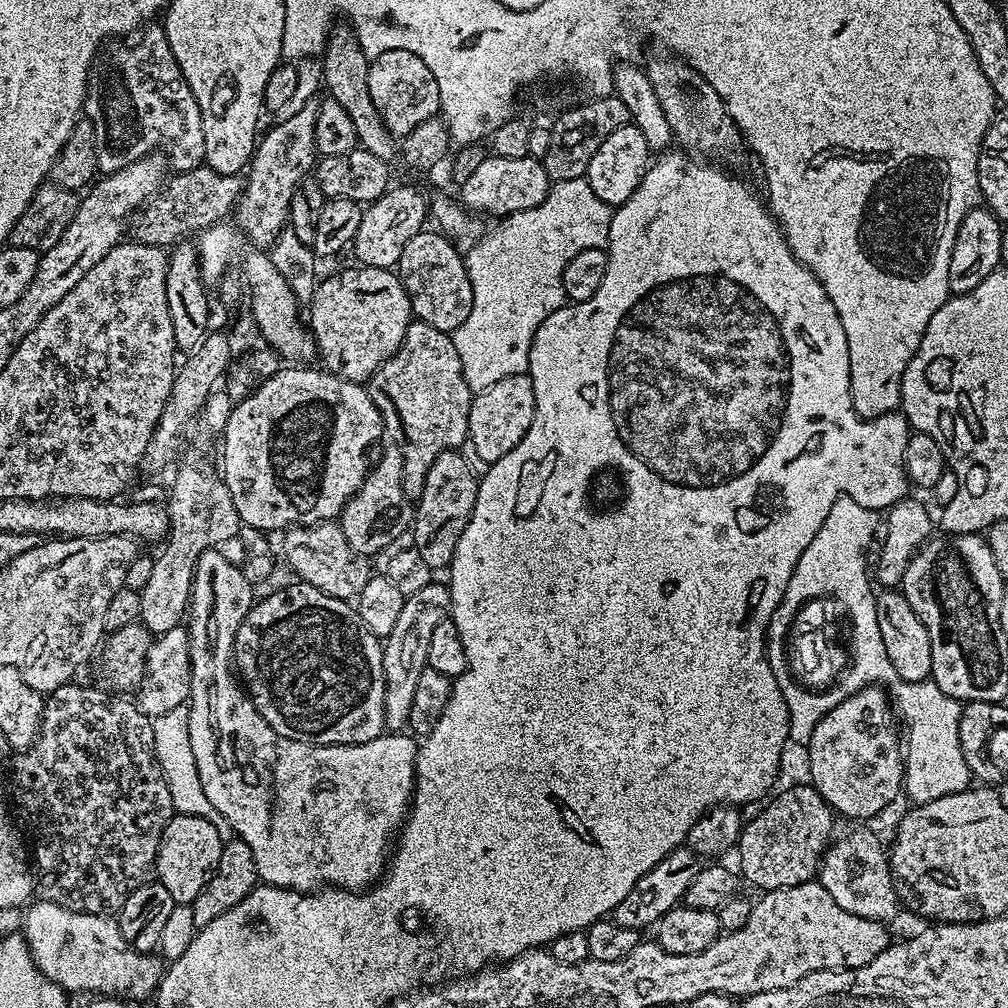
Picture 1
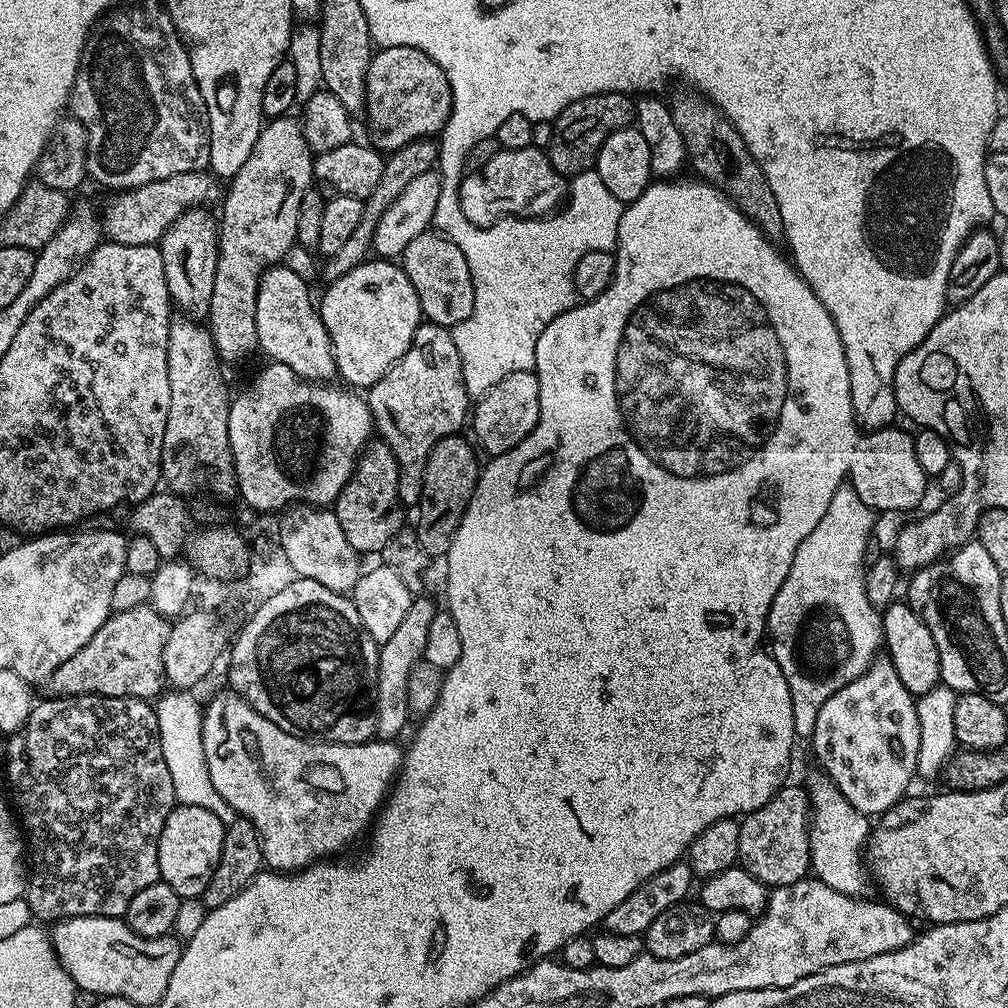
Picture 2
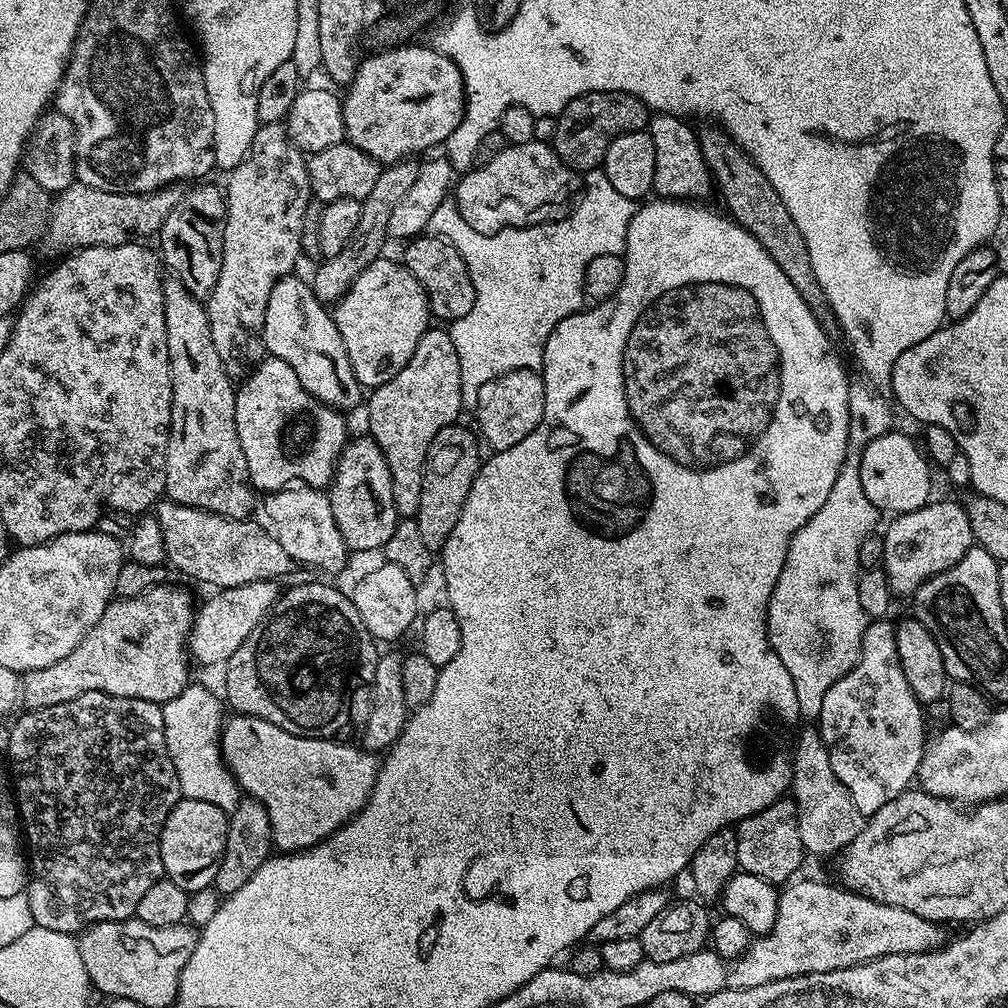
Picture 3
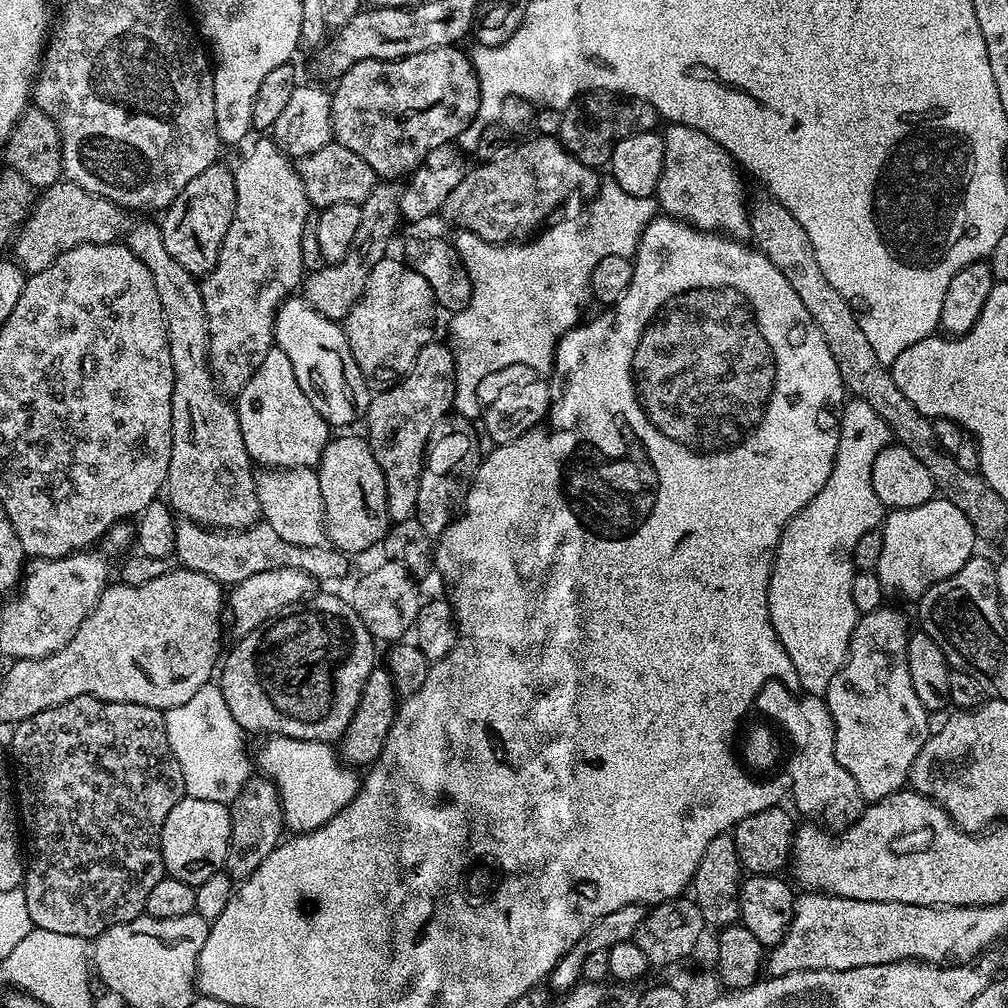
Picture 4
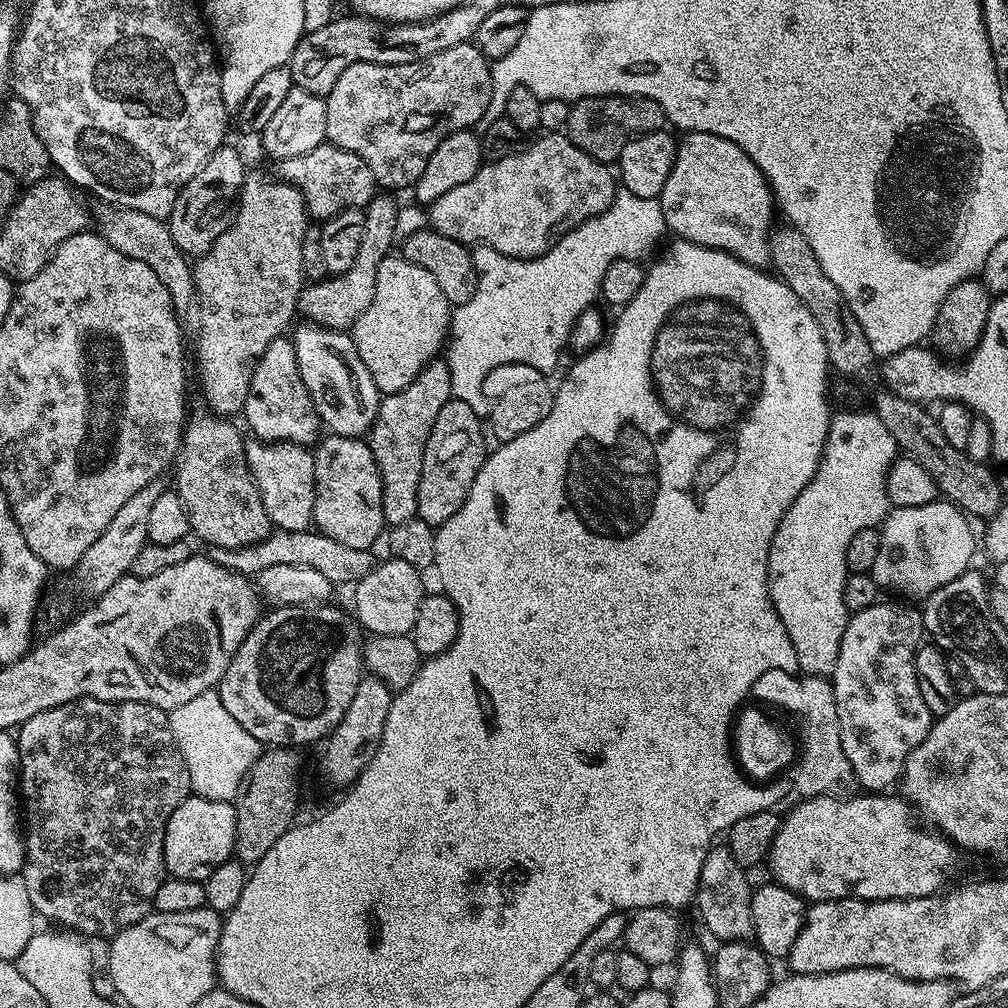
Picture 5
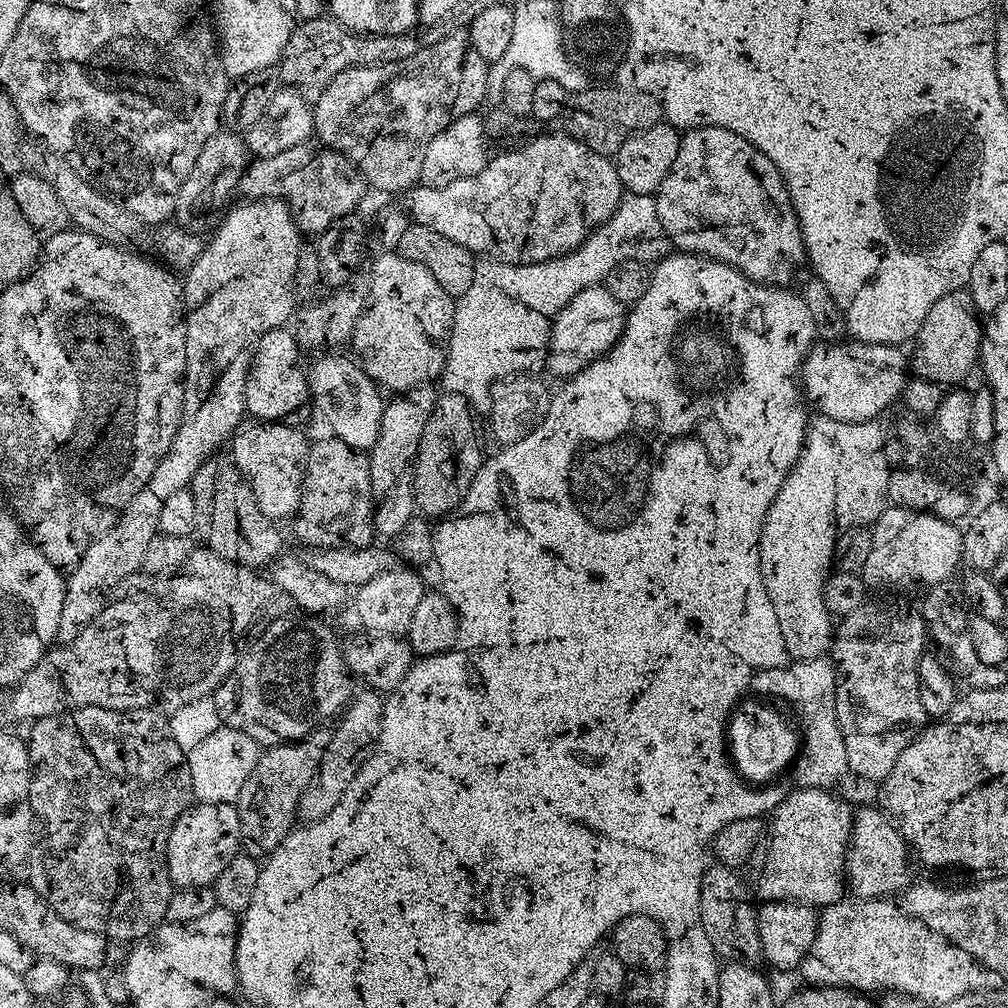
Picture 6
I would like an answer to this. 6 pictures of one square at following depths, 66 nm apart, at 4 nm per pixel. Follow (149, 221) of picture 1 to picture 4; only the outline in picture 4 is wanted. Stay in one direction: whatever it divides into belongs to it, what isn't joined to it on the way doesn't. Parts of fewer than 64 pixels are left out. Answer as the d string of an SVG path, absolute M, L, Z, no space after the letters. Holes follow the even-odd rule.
M61 178L39 193L32 212L16 233L14 259L25 273L46 270L54 258L74 250L79 244L115 244L130 227L129 209L98 194L86 191L73 180Z

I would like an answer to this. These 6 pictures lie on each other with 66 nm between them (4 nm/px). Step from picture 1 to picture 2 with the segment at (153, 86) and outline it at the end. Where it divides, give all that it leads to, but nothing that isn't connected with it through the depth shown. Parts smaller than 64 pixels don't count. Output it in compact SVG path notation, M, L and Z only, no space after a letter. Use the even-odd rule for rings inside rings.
M159 3L156 4L132 4L129 8L120 6L109 11L95 27L96 37L89 39L86 45L86 60L92 65L89 68L88 65L81 67L72 87L71 115L82 121L88 131L88 176L96 179L104 188L116 188L112 190L141 188L150 182L170 178L170 174L203 172L208 168L210 150L208 149L208 122L204 114L204 99L198 90L198 82L194 82L194 70L190 66L188 49L185 48L180 36L176 33L176 27L172 25L172 19L168 17L167 11Z

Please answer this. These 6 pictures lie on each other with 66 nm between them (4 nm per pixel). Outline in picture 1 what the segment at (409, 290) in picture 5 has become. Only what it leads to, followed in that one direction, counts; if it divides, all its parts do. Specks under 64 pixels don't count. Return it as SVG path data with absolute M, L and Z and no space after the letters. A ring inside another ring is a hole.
M351 266L319 281L306 308L306 324L312 337L316 339L319 359L324 359L323 367L343 380L366 382L390 358L404 340L409 324L413 323L412 303L408 291L395 271L387 268L365 268Z

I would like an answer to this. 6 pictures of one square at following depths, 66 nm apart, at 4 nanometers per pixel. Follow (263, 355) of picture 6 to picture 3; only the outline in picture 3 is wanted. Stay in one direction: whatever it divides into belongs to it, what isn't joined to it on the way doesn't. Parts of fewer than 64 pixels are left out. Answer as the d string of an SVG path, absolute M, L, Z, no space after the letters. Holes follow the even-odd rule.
M268 356L261 360L260 363L248 373L246 379L241 384L244 385L239 385L239 387L236 388L236 425L238 426L238 442L242 442L242 454L246 454L248 479L251 480L252 487L260 494L280 492L286 487L295 485L297 482L310 488L327 489L329 485L331 485L332 476L336 473L338 458L342 454L345 444L347 444L350 439L348 428L344 425L343 418L340 417L343 415L341 415L337 409L331 408L328 404L322 404L313 398L313 396L304 389L302 382L298 382L298 374L294 374L294 370L290 370L290 366L286 366L286 362L282 362L273 356Z

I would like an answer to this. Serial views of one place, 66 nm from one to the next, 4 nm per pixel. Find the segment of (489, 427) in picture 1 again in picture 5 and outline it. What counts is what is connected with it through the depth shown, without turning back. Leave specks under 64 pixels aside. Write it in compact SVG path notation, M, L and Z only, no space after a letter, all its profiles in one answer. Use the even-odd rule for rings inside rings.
M507 364L498 366L486 374L484 393L490 405L487 423L490 425L490 432L497 436L500 442L518 438L518 434L526 434L546 414L550 414L550 406L554 395L553 385L548 385L549 377L543 372L534 370L534 366L525 364ZM492 423L492 428L491 424Z

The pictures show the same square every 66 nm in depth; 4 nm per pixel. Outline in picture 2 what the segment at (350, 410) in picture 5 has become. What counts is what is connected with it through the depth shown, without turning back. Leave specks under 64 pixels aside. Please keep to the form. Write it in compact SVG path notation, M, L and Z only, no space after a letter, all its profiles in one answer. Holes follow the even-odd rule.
M286 266L268 268L258 286L258 298L256 299L256 325L258 326L258 348L262 353L268 355L269 361L290 366L294 374L298 374L304 380L313 382L332 382L337 379L338 371L336 359L332 353L330 334L322 322L317 305L314 303L314 296L308 293L309 281L302 279L294 270Z

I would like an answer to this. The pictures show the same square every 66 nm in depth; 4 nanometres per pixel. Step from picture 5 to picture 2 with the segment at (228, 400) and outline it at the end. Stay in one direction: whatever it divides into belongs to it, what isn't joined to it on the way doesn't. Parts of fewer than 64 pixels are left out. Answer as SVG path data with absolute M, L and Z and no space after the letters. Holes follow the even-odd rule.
M295 115L278 116L269 119L261 127L258 142L250 150L250 158L238 174L230 177L229 186L222 196L224 213L218 216L220 234L220 257L214 274L214 294L210 298L207 327L216 343L216 354L221 361L244 360L258 348L258 326L256 325L256 299L258 286L268 268L277 267L287 257L288 251L297 247L298 214L302 198L313 187L312 166L314 153L304 137L304 126Z

